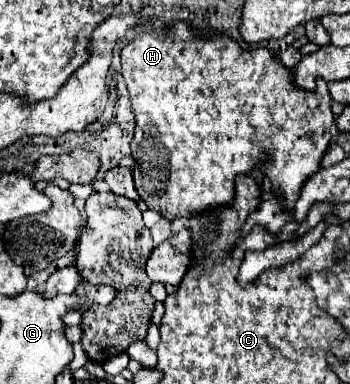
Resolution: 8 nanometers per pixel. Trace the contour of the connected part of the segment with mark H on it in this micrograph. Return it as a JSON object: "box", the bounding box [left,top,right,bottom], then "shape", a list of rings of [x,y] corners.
{"box":[121,22,333,218],"shape":[[[173,22],[167,26],[165,34],[155,34],[155,32],[139,32],[135,36],[133,42],[129,42],[123,50],[121,50],[121,64],[123,64],[123,78],[127,82],[129,94],[131,94],[131,106],[135,112],[135,120],[137,120],[137,128],[135,128],[135,136],[131,140],[131,156],[135,160],[135,170],[133,170],[133,180],[135,180],[135,188],[139,192],[139,196],[147,202],[149,208],[161,212],[165,218],[175,218],[175,216],[191,216],[199,210],[209,210],[213,206],[221,206],[221,204],[229,204],[233,198],[233,190],[235,190],[235,176],[243,174],[243,170],[253,170],[257,156],[261,150],[271,152],[269,160],[273,168],[263,170],[265,176],[271,180],[271,188],[277,194],[283,194],[285,198],[285,206],[291,210],[299,198],[299,190],[303,186],[303,182],[315,174],[319,170],[319,160],[323,156],[323,152],[329,146],[331,140],[331,124],[333,124],[333,112],[331,112],[331,94],[327,92],[327,83],[322,78],[316,80],[315,92],[307,92],[301,90],[299,86],[295,86],[293,80],[293,70],[283,66],[281,60],[277,60],[275,52],[271,52],[269,48],[257,48],[257,50],[243,50],[233,38],[229,38],[227,34],[215,30],[211,34],[201,34],[201,30],[193,28],[187,22]]]}

